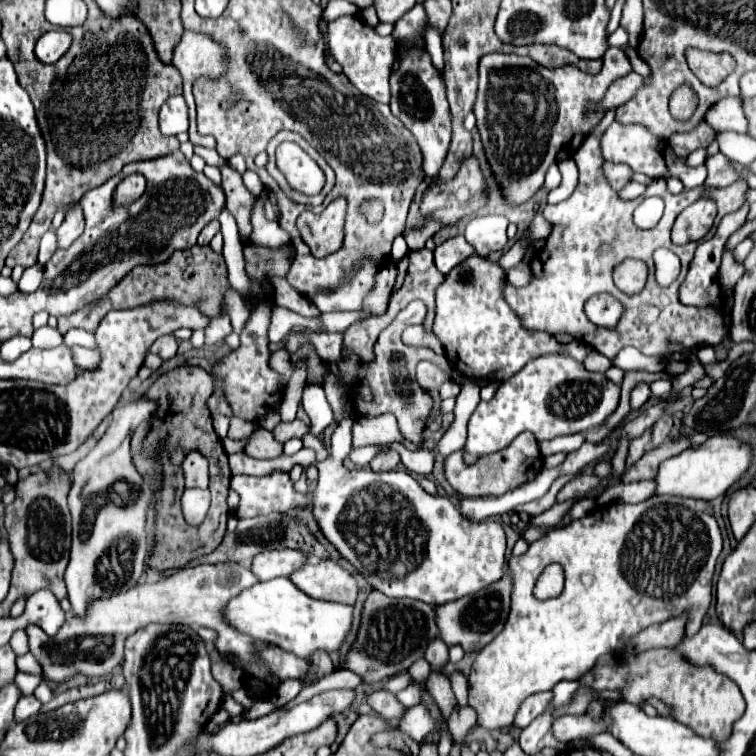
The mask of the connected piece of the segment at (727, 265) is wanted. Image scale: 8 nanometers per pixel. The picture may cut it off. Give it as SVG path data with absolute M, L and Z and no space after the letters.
M729 250L727 255L722 255L722 262L718 273L721 285L733 290L736 282L742 278L742 274L744 274L744 266L734 262L733 250Z

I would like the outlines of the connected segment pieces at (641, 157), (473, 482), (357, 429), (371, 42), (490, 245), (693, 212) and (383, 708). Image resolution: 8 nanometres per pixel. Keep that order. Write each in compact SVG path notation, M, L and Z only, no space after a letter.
M612 122L608 126L608 130L604 132L604 136L600 138L600 150L602 150L602 158L606 162L614 162L614 164L628 164L634 172L642 172L646 176L676 176L680 178L680 182L684 184L686 190L702 186L706 180L706 168L686 168L684 160L678 160L672 152L672 148L664 142L658 140L654 134L650 134L644 126L622 126L618 122Z
M524 432L508 448L500 450L500 454L486 454L484 458L478 458L472 466L464 464L464 452L458 450L446 458L444 468L446 468L448 482L458 494L466 498L478 498L478 496L486 498L486 496L502 496L508 490L514 490L528 480L534 480L542 468L542 456L540 456L536 438Z
M382 414L376 418L358 418L352 424L352 448L370 446L370 444L386 444L386 442L402 442L406 448L416 450L416 444L404 442L402 436L398 436L396 418L392 414Z
M342 16L328 24L328 48L336 62L344 68L348 80L368 98L376 102L390 102L390 86L388 78L392 72L392 62L396 60L396 42L394 38L382 38L364 24L358 16Z
M476 216L468 222L464 236L476 248L476 254L486 258L492 252L500 252L508 244L506 216Z
M700 198L700 202L694 202L676 218L672 226L672 242L688 244L704 238L706 232L712 228L716 214L716 205L710 205L708 198Z
M374 690L374 694L368 696L368 704L384 720L396 720L404 714L404 706L388 690Z

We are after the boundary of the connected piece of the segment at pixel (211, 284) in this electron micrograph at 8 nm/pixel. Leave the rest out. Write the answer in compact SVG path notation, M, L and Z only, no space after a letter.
M192 246L192 250L176 252L168 262L156 266L136 266L116 288L110 290L110 296L98 300L94 308L78 310L70 316L58 320L58 332L64 336L70 328L82 328L94 332L100 320L110 310L128 310L136 306L150 304L154 300L178 300L184 306L196 306L206 316L216 316L220 304L224 302L224 292L230 288L228 270L222 256L214 254L210 246Z

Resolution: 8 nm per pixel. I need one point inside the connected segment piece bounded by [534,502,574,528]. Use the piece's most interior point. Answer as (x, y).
(550, 518)

